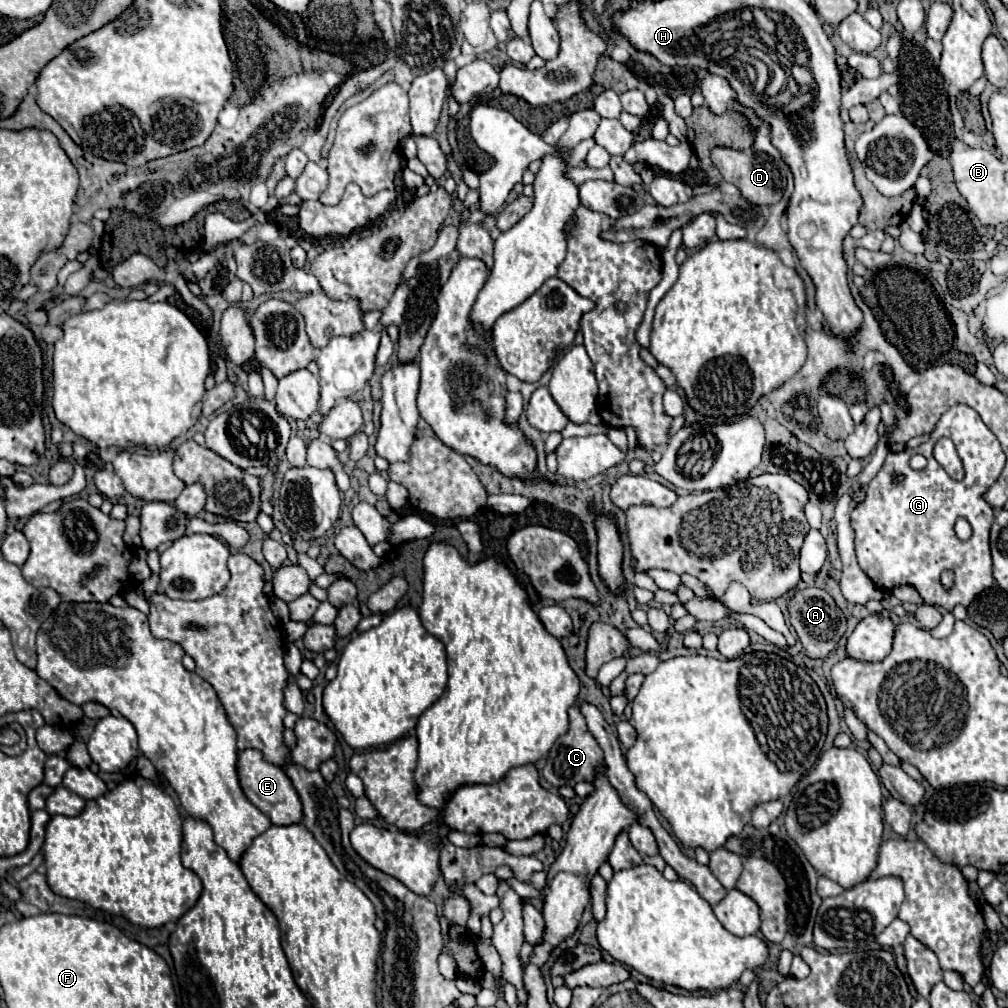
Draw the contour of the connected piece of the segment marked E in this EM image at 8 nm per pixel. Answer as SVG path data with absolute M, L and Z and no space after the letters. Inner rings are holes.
M258 749L238 751L238 779L248 801L256 805L274 825L292 825L302 821L302 803L292 781L288 781L288 775L278 765L264 761L264 755Z

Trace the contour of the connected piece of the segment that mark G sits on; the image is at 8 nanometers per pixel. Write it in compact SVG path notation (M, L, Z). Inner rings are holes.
M968 405L950 407L940 417L940 421L934 425L928 441L924 441L916 449L904 449L898 453L890 453L886 457L882 469L878 471L878 475L868 485L864 501L860 501L860 505L852 507L852 527L856 531L856 557L858 557L858 565L862 567L862 571L872 579L872 583L878 589L894 589L900 585L912 585L924 597L924 601L934 605L934 607L944 607L948 611L952 611L958 603L968 607L970 601L980 591L992 587L992 583L994 583L990 543L988 543L990 525L994 521L994 509L982 499L982 495L998 479L1002 469L1004 469L1002 447L1000 447L998 439L994 437L994 433L982 423L980 415L974 409L970 409ZM944 435L950 437L954 441L954 445L960 445L960 459L962 459L962 465L966 471L964 481L954 481L932 457L934 443ZM918 453L928 459L928 465L920 471L910 469L910 457L918 455ZM892 471L904 473L906 479L900 485L894 485L890 481ZM958 517L966 517L974 529L974 533L968 541L960 541L954 533L954 523ZM946 569L954 573L954 583L950 589L946 589L940 583L940 573Z

